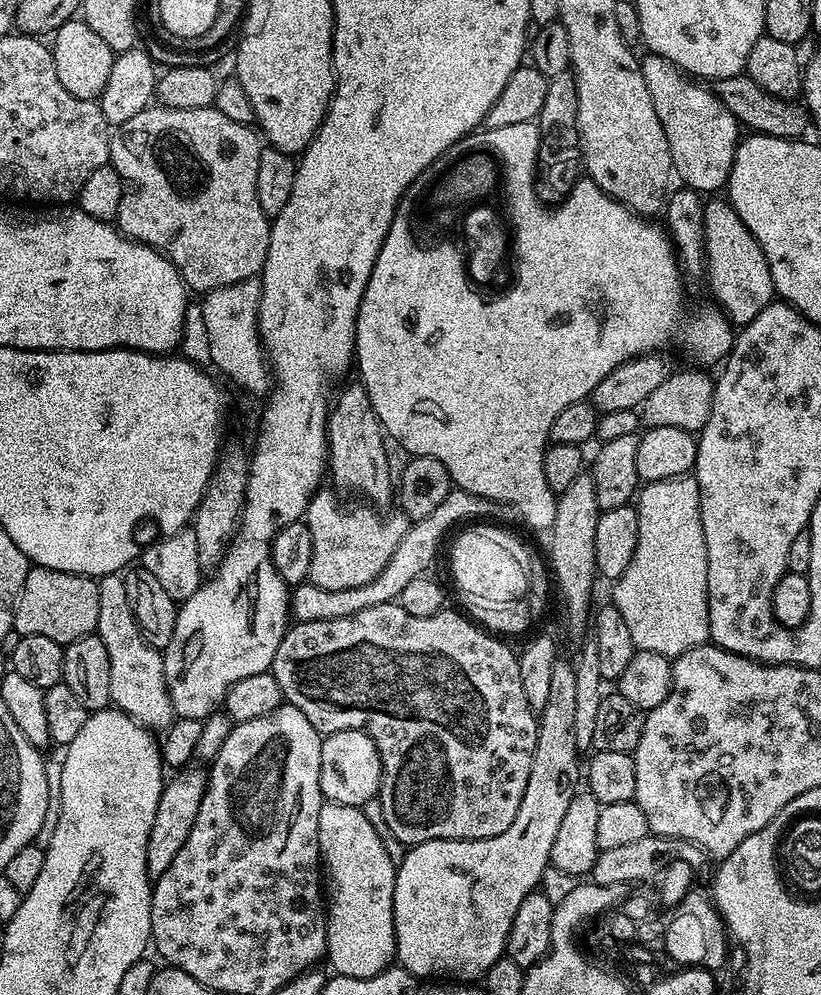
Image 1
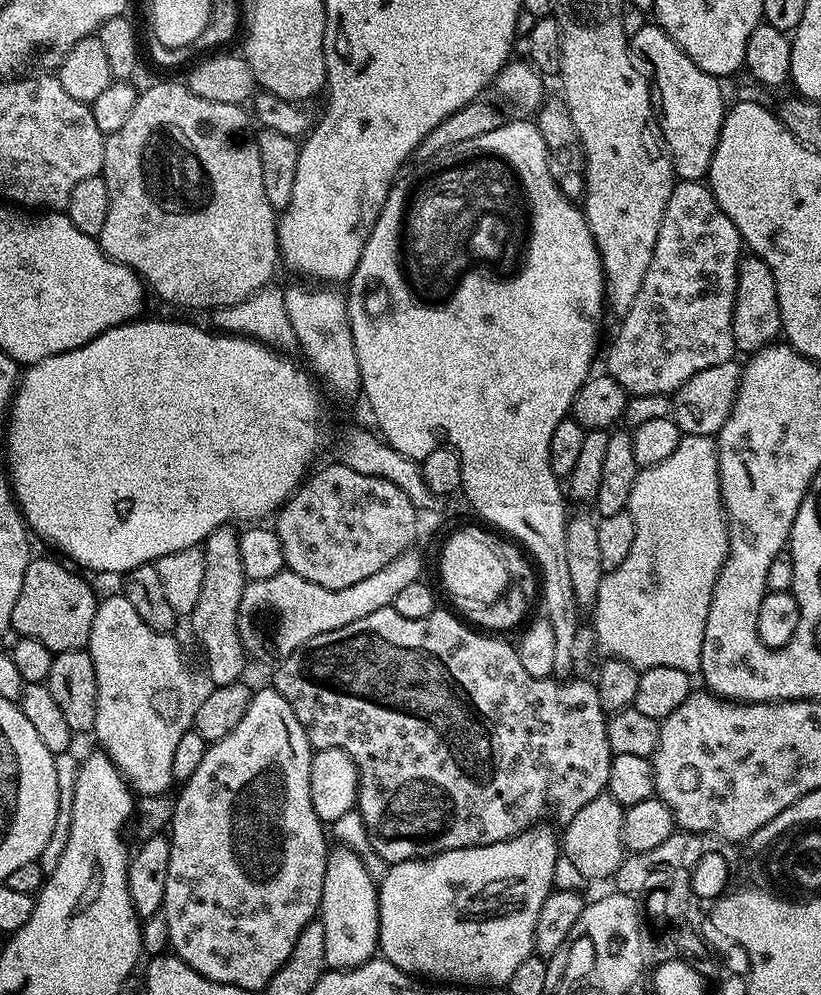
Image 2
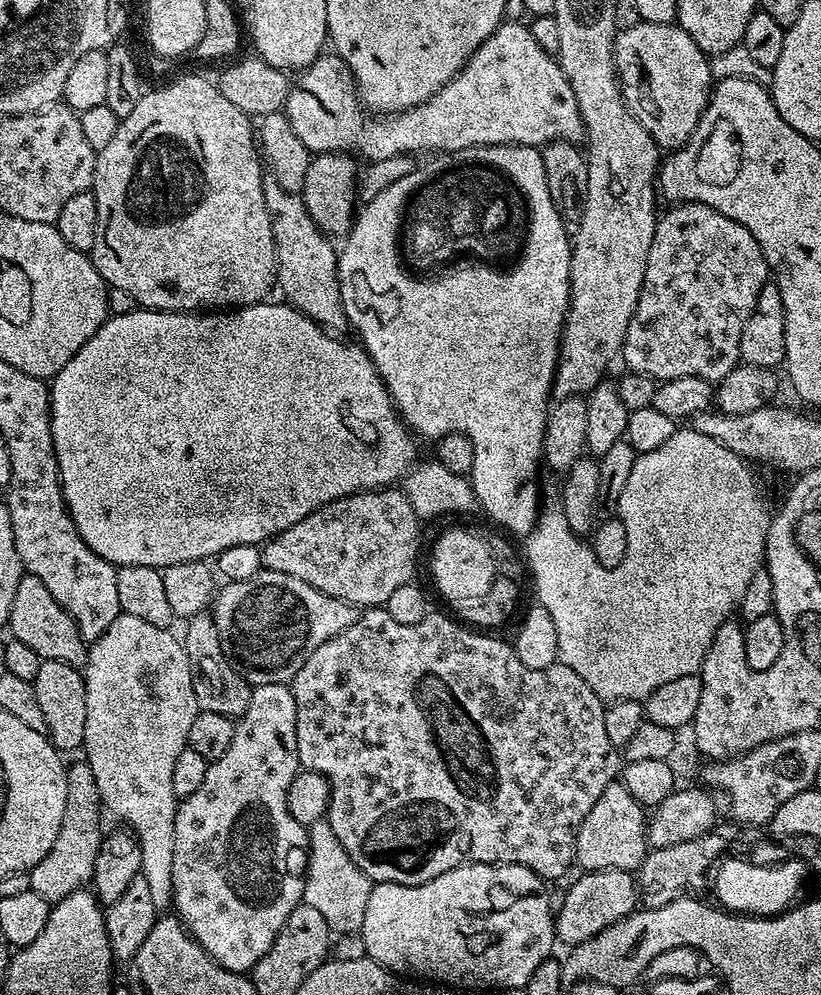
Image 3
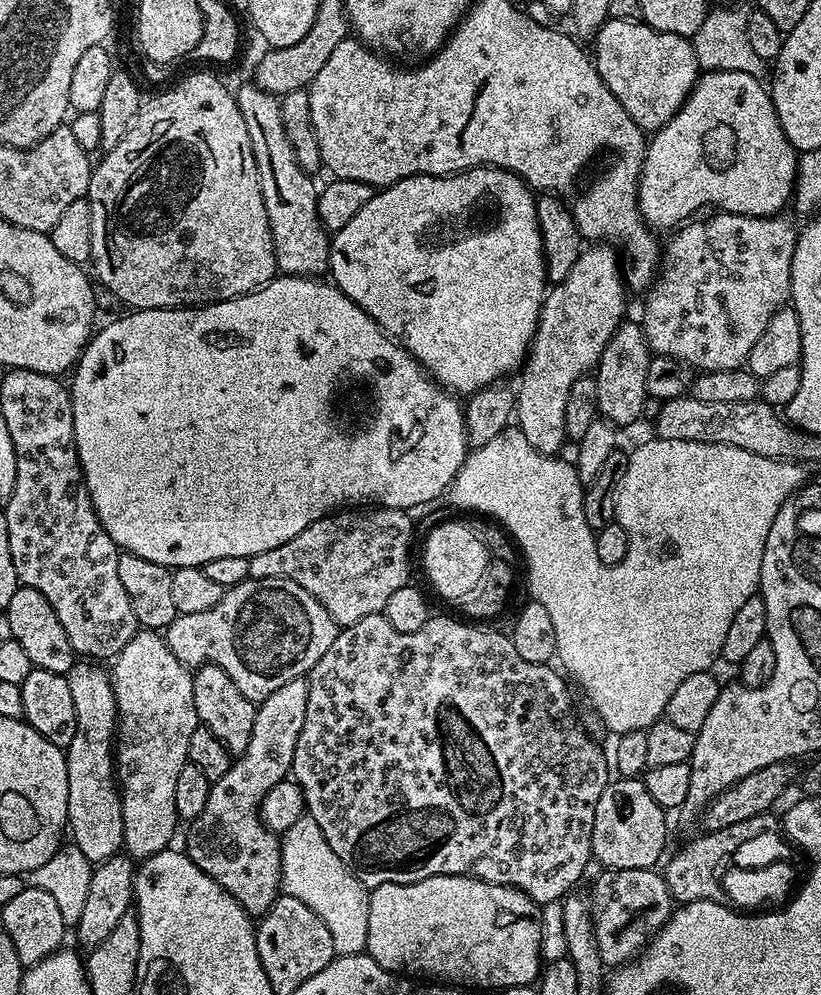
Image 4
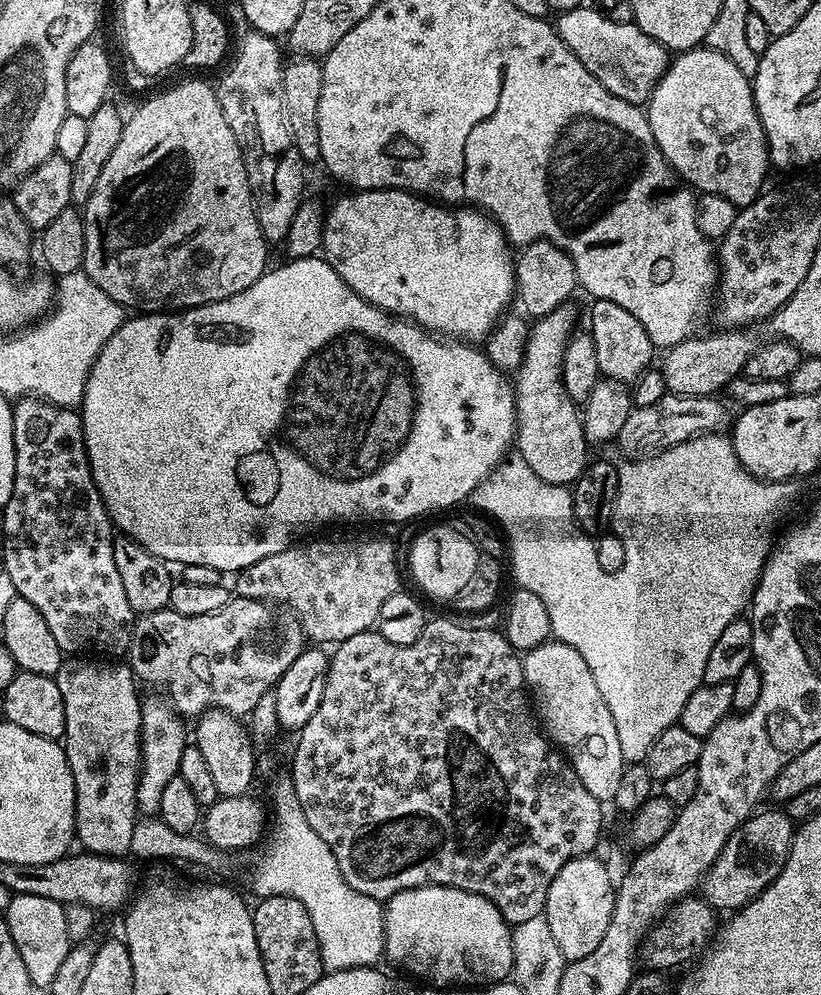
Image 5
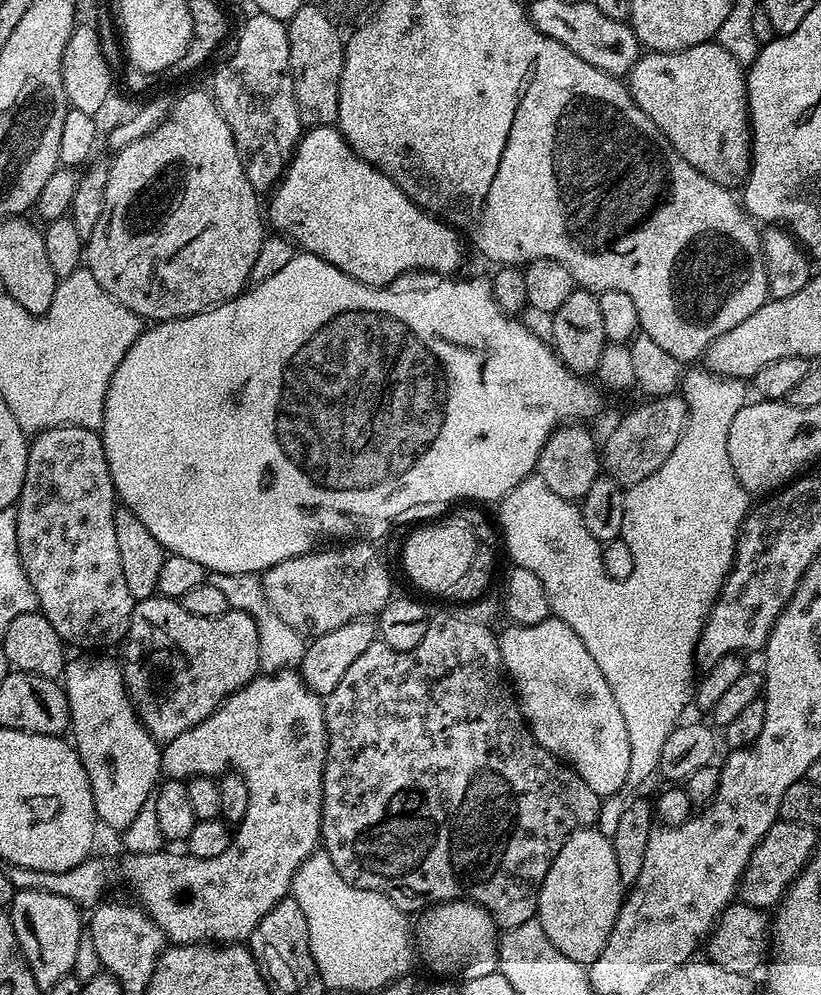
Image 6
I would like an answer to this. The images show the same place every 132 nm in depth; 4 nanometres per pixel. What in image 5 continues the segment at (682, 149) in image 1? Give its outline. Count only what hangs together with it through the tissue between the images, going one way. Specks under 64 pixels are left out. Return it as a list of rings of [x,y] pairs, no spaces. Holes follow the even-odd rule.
[[[581,6],[559,13],[554,20],[557,34],[580,59],[582,66],[586,66],[586,70],[590,70],[590,74],[594,74],[594,78],[610,90],[610,94],[618,94],[618,98],[631,104],[647,105],[656,83],[663,78],[669,66],[669,49],[650,38],[650,34],[646,34],[636,23],[610,22],[603,12],[592,8]]]

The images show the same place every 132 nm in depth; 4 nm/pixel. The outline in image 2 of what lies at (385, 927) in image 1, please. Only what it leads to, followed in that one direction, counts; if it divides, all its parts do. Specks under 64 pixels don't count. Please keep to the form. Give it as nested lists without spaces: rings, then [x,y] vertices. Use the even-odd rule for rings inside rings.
[[[349,846],[336,847],[328,854],[318,919],[324,927],[325,965],[332,970],[343,970],[357,968],[377,955],[380,946],[380,894],[377,881],[372,881],[360,857],[363,855]]]

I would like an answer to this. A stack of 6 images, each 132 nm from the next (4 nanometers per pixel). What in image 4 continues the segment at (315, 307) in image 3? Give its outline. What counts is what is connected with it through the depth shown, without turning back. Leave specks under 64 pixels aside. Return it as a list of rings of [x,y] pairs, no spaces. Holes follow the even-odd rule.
[[[248,82],[240,89],[237,87],[234,95],[238,110],[242,110],[246,130],[250,130],[250,146],[254,150],[254,162],[260,175],[262,202],[266,206],[266,218],[270,222],[276,267],[285,276],[323,277],[329,271],[330,236],[318,218],[318,184],[298,166],[294,158],[294,150],[282,126],[280,101],[254,82]]]

